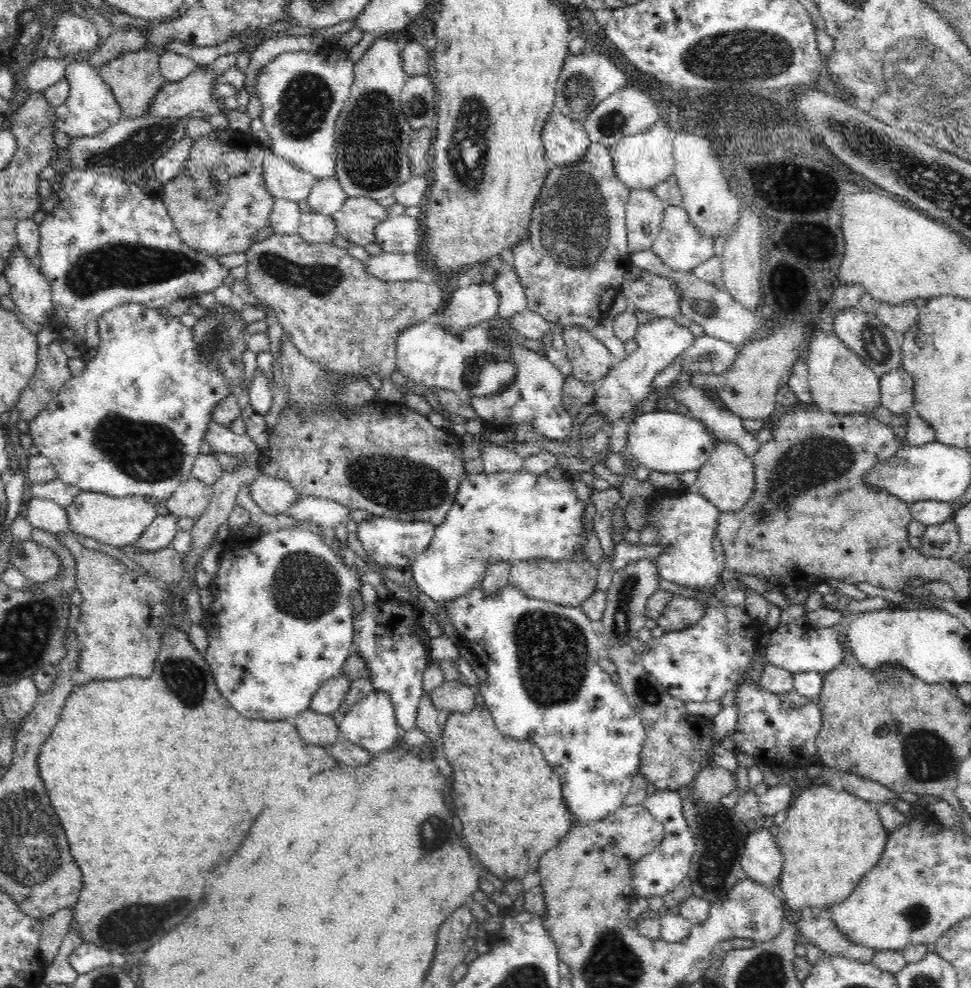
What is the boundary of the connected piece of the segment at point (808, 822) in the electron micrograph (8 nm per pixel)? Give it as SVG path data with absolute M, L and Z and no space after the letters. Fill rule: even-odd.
M828 784L803 790L789 806L786 820L779 825L775 842L784 862L779 878L779 887L784 893L784 903L798 915L803 908L832 906L844 902L854 892L857 884L883 855L888 841L888 830L882 824L876 806L845 790L834 791Z

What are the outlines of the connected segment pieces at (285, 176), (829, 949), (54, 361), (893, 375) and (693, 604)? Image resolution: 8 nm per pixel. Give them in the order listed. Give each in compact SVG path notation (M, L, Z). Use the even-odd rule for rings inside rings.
M272 152L264 158L264 183L272 197L288 199L299 203L307 200L312 185L317 178L309 172L300 170L284 157Z
M810 916L806 922L794 920L794 925L798 927L796 944L803 944L807 948L808 942L813 942L820 947L820 952L824 955L840 955L867 963L875 954L870 947L852 943L840 928L836 927L832 918Z
M58 338L46 346L39 347L38 367L28 386L20 393L17 408L20 418L32 420L42 412L48 402L73 376L68 368L69 358L62 350Z
M902 366L879 378L881 405L896 415L915 412L914 381Z
M672 594L672 600L668 602L666 610L657 618L657 625L668 633L690 628L702 618L704 618L704 605L700 600Z

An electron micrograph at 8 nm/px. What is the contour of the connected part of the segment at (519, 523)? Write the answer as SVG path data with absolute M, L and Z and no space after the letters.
M520 470L520 472L492 472L492 473L480 473L477 475L467 474L457 492L456 501L451 506L450 510L444 518L444 522L434 527L434 536L432 542L428 545L428 548L420 553L420 556L416 557L416 560L410 566L413 572L412 582L417 585L417 588L422 590L424 594L427 594L437 603L442 601L449 601L464 595L467 595L471 588L475 587L476 583L480 583L484 578L487 566L494 561L506 560L510 564L514 564L516 561L525 561L528 559L550 559L552 561L559 561L562 559L571 559L571 556L578 550L583 549L586 546L586 533L584 532L582 525L582 516L584 516L585 503L582 502L577 494L572 490L570 485L570 477L565 476L560 480L551 479L545 474L530 474L527 470Z

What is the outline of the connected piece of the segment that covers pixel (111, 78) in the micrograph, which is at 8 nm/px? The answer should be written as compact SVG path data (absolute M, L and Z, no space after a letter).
M147 48L136 52L119 54L119 57L110 59L98 71L105 83L113 90L114 96L121 108L121 120L148 116L147 110L154 95L163 84L169 82L161 75L159 69L159 53L148 51Z

